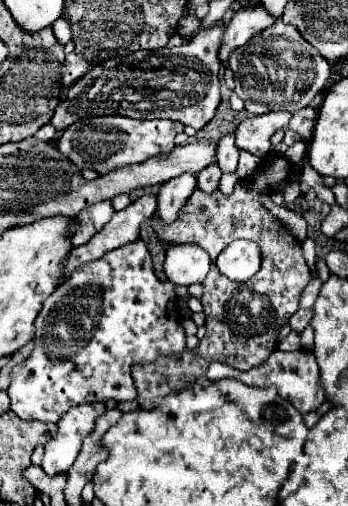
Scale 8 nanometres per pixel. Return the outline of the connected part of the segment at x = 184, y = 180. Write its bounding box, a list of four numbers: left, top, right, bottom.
[158,174,196,222]

